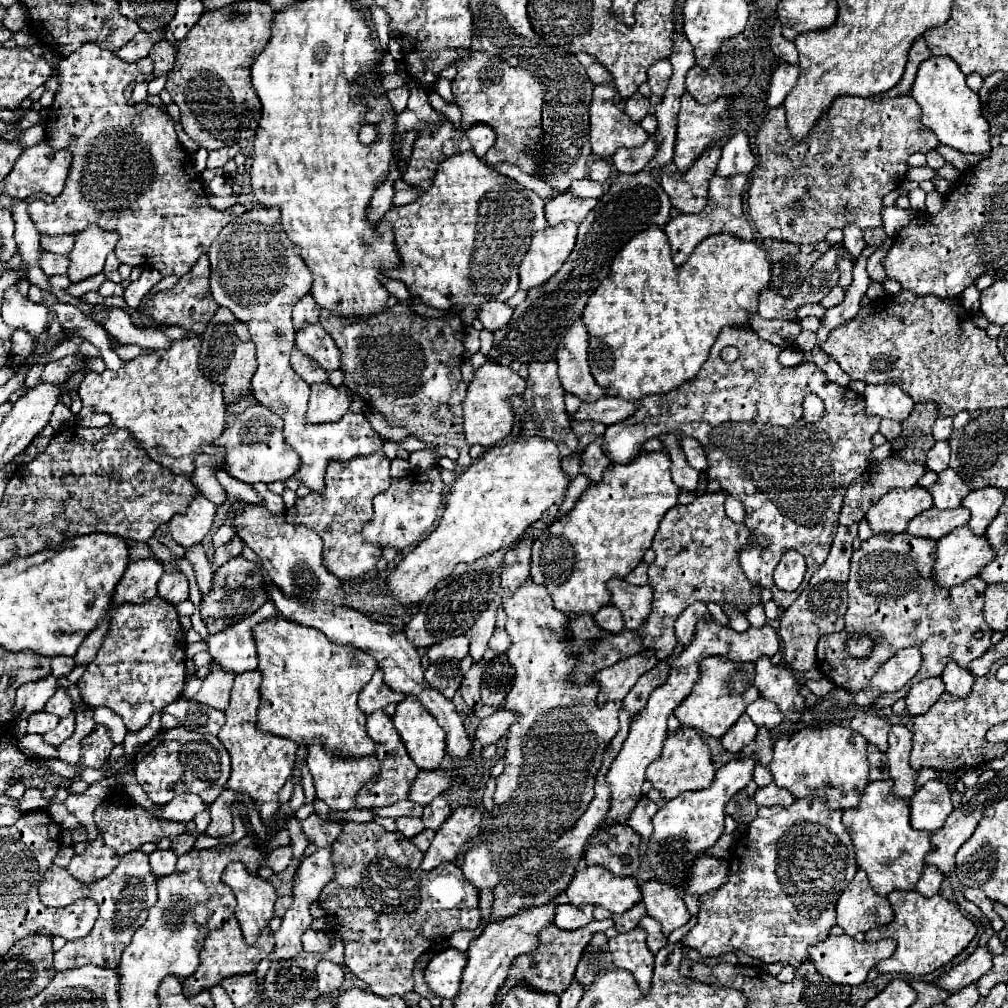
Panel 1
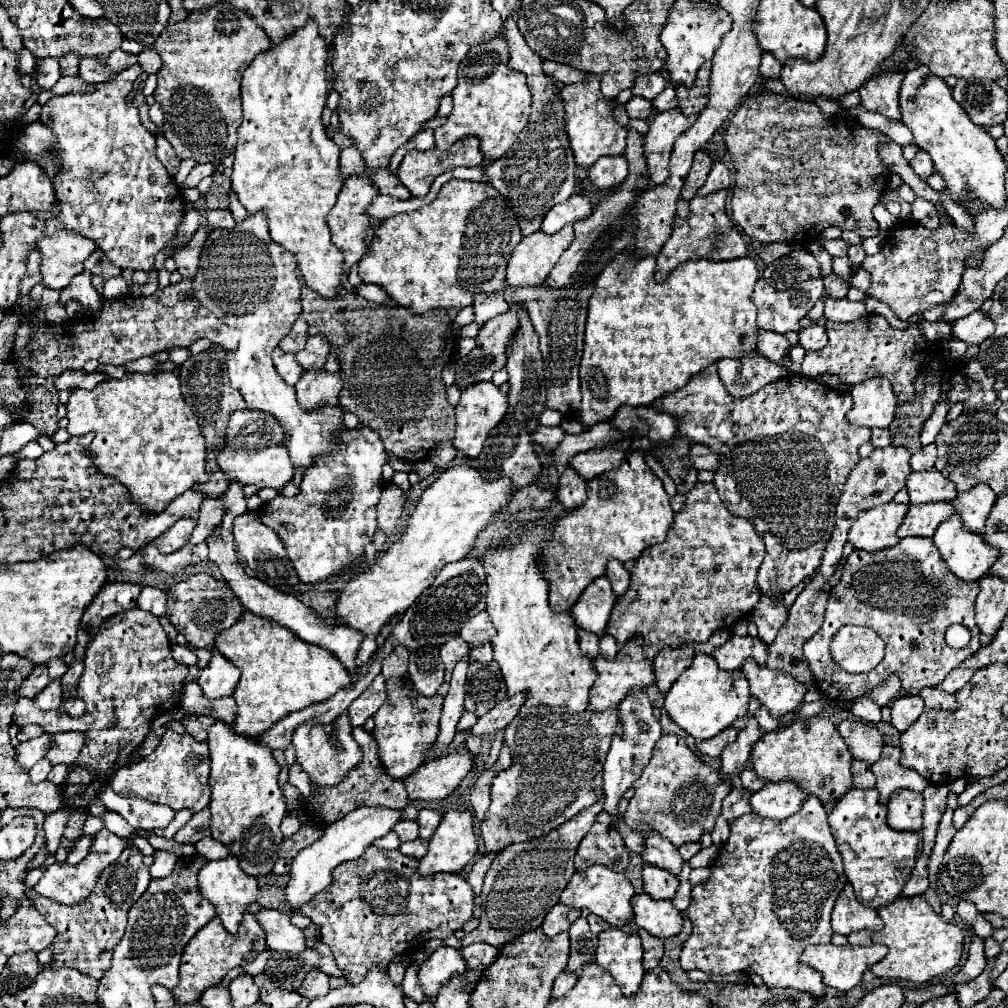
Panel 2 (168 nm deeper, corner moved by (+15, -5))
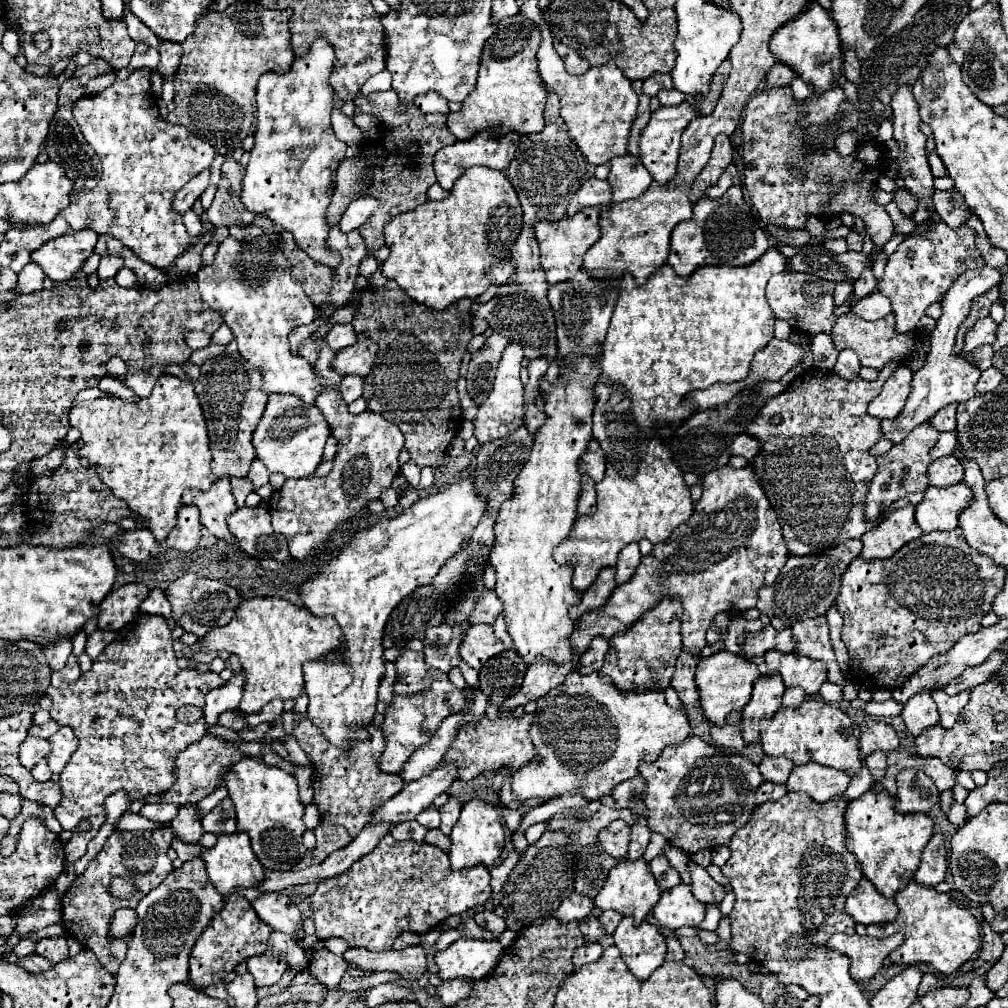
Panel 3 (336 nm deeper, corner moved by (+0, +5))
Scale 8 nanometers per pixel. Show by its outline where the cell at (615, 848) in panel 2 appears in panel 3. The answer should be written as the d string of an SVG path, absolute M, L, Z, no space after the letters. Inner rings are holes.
M613 821L599 833L599 843L607 853L611 853L617 859L623 859L627 855L627 847L631 841L631 829L625 821Z

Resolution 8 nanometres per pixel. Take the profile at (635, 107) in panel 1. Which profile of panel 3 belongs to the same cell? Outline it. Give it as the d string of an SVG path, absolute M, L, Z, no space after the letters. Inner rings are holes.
M661 89L661 91L657 93L657 97L659 97L661 105L681 105L681 103L685 101L685 95L679 93L679 91L675 91L675 89L671 89L671 91Z

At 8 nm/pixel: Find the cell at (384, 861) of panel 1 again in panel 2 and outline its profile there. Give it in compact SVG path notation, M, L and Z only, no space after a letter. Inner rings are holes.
M370 845L360 859L340 863L336 871L332 871L332 883L298 911L310 917L312 923L320 929L320 939L332 949L332 955L338 967L344 971L348 983L358 985L372 967L388 969L396 955L406 955L414 949L420 949L434 937L452 937L472 917L474 893L466 879L462 879L458 873L436 873L430 877L420 877L416 867L418 859L402 855L398 849L386 851Z

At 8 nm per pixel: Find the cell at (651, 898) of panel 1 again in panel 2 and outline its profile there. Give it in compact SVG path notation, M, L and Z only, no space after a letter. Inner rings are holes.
M642 893L632 897L632 909L636 925L654 937L668 939L678 935L682 929L682 913L672 905L672 901L656 901Z

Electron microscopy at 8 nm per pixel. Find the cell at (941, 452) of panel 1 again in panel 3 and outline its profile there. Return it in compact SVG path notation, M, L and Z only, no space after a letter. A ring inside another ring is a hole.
M941 433L937 445L931 449L931 457L933 459L941 459L941 457L951 455L955 445L957 445L957 435L955 433Z

